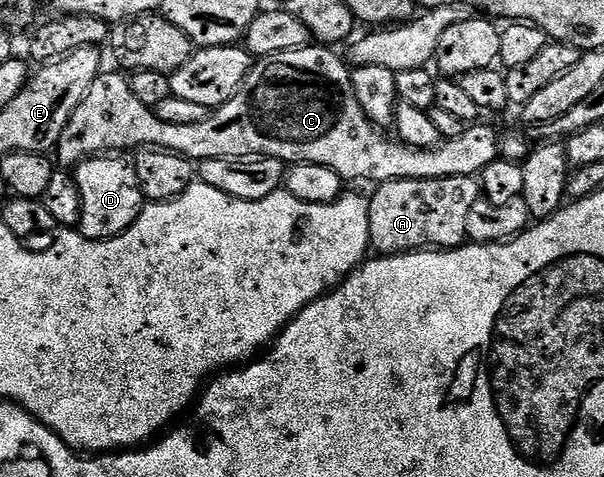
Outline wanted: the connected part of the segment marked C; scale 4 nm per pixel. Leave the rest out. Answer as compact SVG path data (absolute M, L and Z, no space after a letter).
M310 46L300 48L299 50L291 50L290 52L280 52L274 56L258 59L247 74L245 85L222 108L210 111L209 117L206 120L199 124L192 124L191 126L179 126L171 122L163 122L157 117L154 109L148 108L143 102L139 102L139 98L135 98L135 90L131 90L128 79L120 71L117 71L118 73L109 72L109 70L102 71L101 75L95 78L95 82L91 82L91 90L87 90L87 98L83 98L83 102L79 102L79 110L75 110L75 114L71 114L71 122L67 122L67 126L63 130L63 134L59 138L55 149L55 155L57 155L57 158L55 157L56 163L61 166L76 166L84 162L84 160L92 159L93 156L128 153L128 148L133 148L132 150L161 148L164 152L174 152L180 156L186 156L194 162L200 162L202 160L240 160L242 156L270 156L276 160L285 161L286 165L289 166L295 164L314 164L315 166L333 168L335 174L339 174L342 181L345 182L349 182L349 180L384 182L387 180L438 180L439 178L455 178L456 176L477 178L480 177L481 171L484 168L491 166L491 162L495 162L500 157L501 145L499 143L499 132L496 132L491 125L485 124L486 122L478 122L466 126L463 134L459 135L459 137L442 139L436 148L412 148L411 146L398 142L396 139L390 138L388 140L381 133L384 131L378 125L372 124L369 121L367 114L363 110L363 106L359 106L359 98L355 98L355 86L353 85L353 73L350 65L342 57L341 61L333 52L336 51L329 46Z

